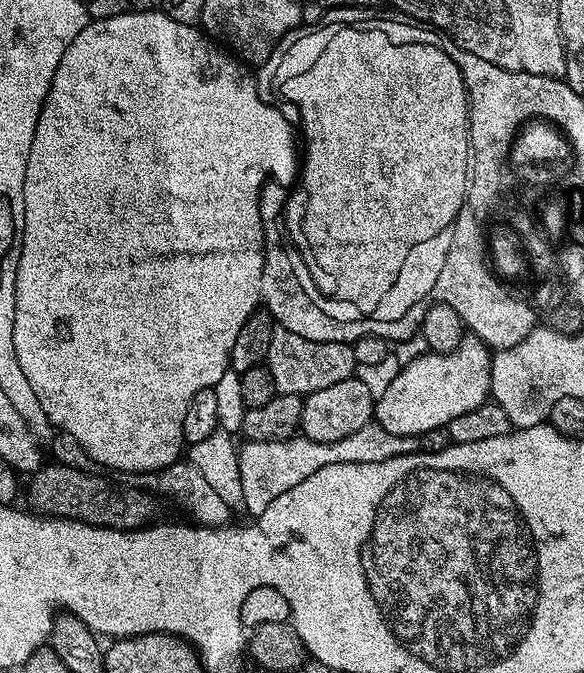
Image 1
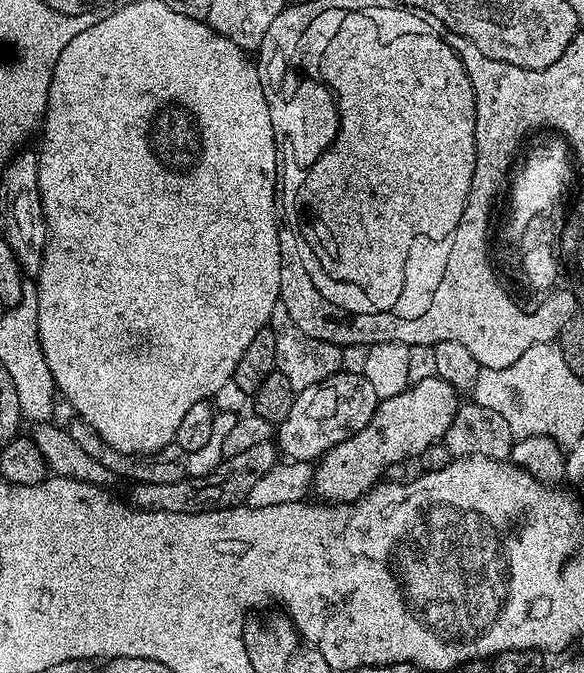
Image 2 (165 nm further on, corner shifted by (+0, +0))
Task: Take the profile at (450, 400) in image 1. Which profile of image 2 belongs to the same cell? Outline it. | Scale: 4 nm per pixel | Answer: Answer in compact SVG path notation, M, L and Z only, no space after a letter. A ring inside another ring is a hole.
M428 374L425 380L409 383L402 394L379 401L374 418L358 434L346 438L321 456L314 468L311 487L321 501L330 504L348 504L351 500L365 496L371 488L381 483L384 464L400 464L403 460L415 461L430 445L443 441L454 414L462 400L450 386L435 374Z

